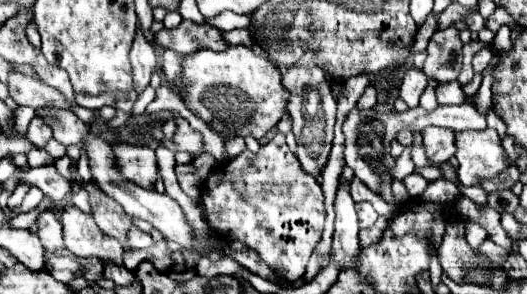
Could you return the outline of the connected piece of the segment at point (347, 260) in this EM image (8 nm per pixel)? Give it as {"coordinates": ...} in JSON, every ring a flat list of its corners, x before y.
{"coordinates":[[339,176,339,186,335,194,335,236,333,236,333,248,331,256,335,258,335,264,343,270,347,266,357,264,357,254,361,250,359,246,359,226,357,226,357,212,355,202,349,194,349,182]]}

